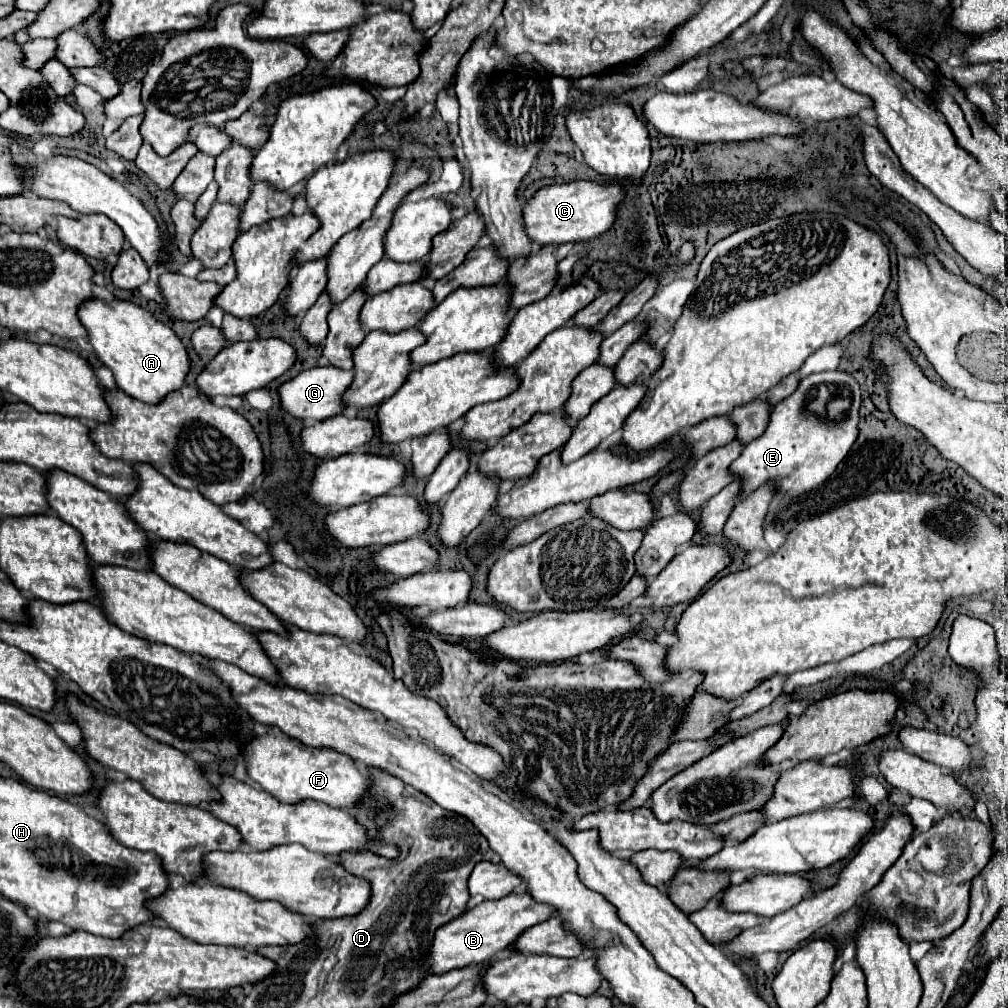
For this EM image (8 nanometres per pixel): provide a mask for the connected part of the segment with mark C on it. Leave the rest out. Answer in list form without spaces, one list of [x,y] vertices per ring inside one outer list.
[[[572,181],[562,185],[542,187],[532,199],[524,203],[524,223],[528,237],[540,245],[562,245],[594,239],[606,233],[614,221],[618,205],[624,201],[626,193],[618,181],[600,185],[594,181]]]

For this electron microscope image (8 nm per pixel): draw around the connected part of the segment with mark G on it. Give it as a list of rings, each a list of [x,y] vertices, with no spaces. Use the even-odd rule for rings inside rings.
[[[314,367],[308,371],[302,371],[298,377],[294,377],[292,381],[286,381],[280,387],[280,399],[282,399],[282,407],[298,417],[298,419],[306,419],[306,421],[326,421],[334,415],[340,415],[346,405],[342,401],[342,395],[346,393],[346,389],[350,387],[350,383],[354,381],[354,371],[344,371],[338,367]]]

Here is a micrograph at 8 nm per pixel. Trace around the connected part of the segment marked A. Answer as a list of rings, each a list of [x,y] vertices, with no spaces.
[[[92,299],[86,301],[80,311],[78,311],[80,321],[84,323],[84,327],[88,329],[88,339],[98,355],[98,359],[110,367],[114,371],[116,383],[118,387],[128,393],[134,399],[140,399],[144,403],[160,403],[170,391],[180,391],[184,387],[184,379],[190,371],[190,357],[186,347],[182,345],[182,341],[176,337],[176,333],[160,323],[150,311],[130,303],[130,301],[112,301],[106,303],[102,299]]]

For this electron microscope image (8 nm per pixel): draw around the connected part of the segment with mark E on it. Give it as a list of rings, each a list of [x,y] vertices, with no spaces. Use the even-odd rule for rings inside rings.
[[[826,371],[804,377],[800,387],[774,407],[766,431],[750,441],[732,463],[730,469],[742,483],[740,499],[766,481],[774,481],[776,491],[784,495],[800,495],[824,483],[858,437],[860,403],[860,385],[846,371]]]

